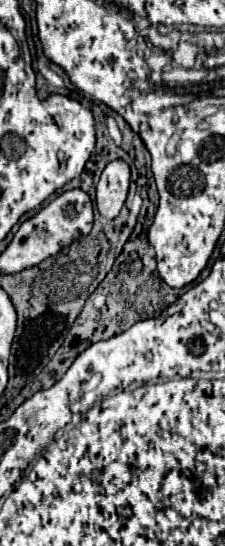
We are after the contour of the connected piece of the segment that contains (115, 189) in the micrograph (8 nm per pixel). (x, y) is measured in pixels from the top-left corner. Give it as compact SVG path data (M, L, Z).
M122 160L110 162L104 168L100 182L96 186L96 206L98 206L98 212L106 220L112 220L120 214L126 194L128 194L128 186L130 186L128 164Z

